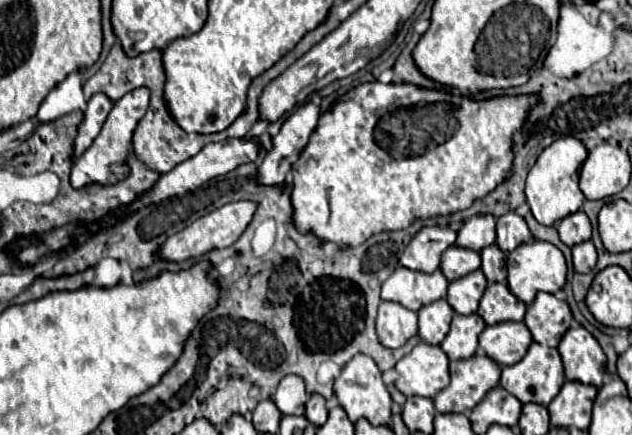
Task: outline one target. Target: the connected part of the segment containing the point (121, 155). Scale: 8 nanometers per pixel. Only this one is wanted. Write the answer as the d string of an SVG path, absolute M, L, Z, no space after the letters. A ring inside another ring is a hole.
M138 87L138 91L130 91L130 95L124 95L122 99L118 99L118 103L114 103L106 123L102 125L100 135L94 139L94 143L74 161L72 167L72 175L70 175L70 183L72 187L80 189L84 185L90 183L102 183L102 185L112 185L116 181L120 181L122 177L128 175L128 167L126 167L126 155L128 155L128 147L132 143L132 133L136 123L142 119L142 115L148 109L148 101L150 101L150 91L146 91L146 87Z

